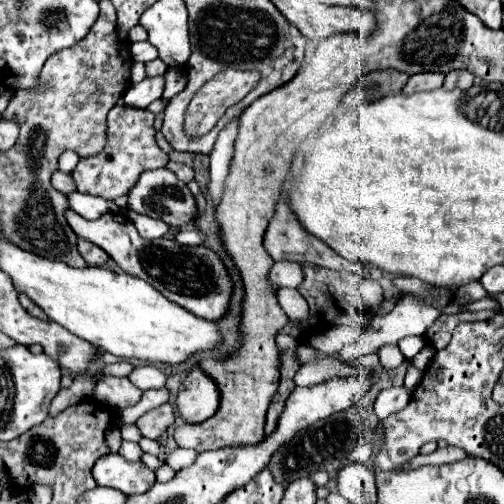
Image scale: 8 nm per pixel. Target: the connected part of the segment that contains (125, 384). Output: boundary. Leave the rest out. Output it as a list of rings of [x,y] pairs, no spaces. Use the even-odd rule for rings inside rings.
[[[102,370],[94,374],[96,378],[96,388],[92,396],[106,406],[134,406],[142,390],[136,388],[128,378],[114,378],[114,376],[104,376]]]

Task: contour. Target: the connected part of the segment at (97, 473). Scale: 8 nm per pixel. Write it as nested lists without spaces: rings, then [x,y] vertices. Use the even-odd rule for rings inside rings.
[[[106,454],[98,458],[92,472],[98,486],[110,486],[128,496],[144,494],[156,482],[156,476],[148,466],[128,462],[120,454]]]

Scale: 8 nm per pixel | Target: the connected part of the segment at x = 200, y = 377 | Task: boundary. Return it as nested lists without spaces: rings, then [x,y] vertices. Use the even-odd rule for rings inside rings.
[[[198,366],[190,370],[180,386],[178,392],[178,412],[184,416],[186,422],[196,424],[202,420],[208,420],[216,414],[220,402],[220,388],[216,388],[216,382]]]

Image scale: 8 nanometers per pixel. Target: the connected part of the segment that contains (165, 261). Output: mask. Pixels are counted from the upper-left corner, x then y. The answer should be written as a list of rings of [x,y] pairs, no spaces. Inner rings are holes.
[[[66,210],[66,220],[78,238],[84,238],[100,246],[126,274],[146,280],[170,302],[176,302],[182,308],[206,320],[218,320],[226,312],[232,292],[232,282],[226,274],[224,264],[212,250],[204,246],[192,246],[192,248],[180,246],[172,238],[160,238],[148,242],[136,232],[134,224],[122,214],[104,214],[98,220],[88,220],[76,214],[74,210]]]

